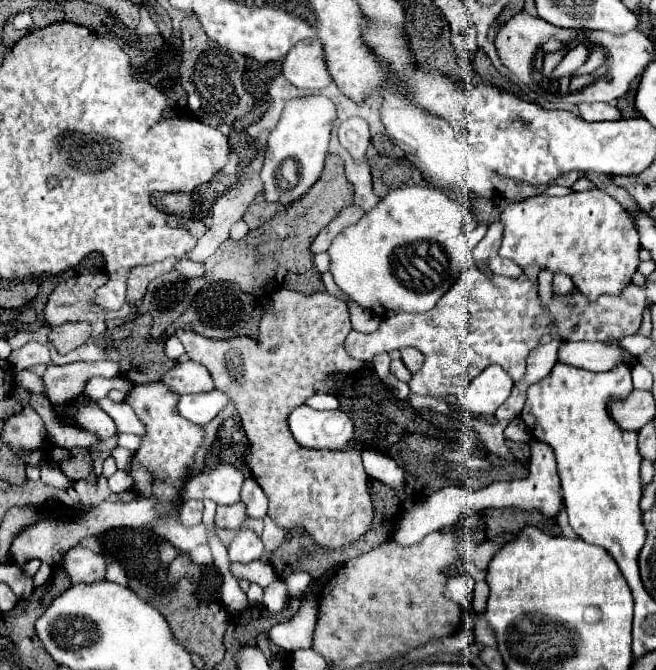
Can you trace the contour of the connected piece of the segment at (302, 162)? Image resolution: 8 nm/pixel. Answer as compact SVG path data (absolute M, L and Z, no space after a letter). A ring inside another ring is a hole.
M302 97L302 99L290 99L286 103L286 109L282 113L280 123L274 127L268 139L268 151L266 151L266 161L262 167L262 181L264 181L264 197L268 203L282 203L290 205L296 199L300 199L322 175L324 169L324 159L328 151L328 141L330 141L330 127L336 117L336 107L330 99L326 97ZM292 159L298 165L298 183L296 187L282 187L278 183L278 173L280 165ZM268 179L274 181L274 185L268 187Z

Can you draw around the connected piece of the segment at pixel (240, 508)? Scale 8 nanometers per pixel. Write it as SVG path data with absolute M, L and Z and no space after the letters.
M236 503L236 505L228 505L228 507L216 507L216 517L214 517L214 523L222 529L240 529L242 521L246 517L246 507L242 503Z

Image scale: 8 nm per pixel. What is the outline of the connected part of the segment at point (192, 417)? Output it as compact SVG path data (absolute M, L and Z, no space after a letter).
M218 389L200 395L182 395L178 399L178 415L196 425L206 425L210 419L218 415L218 411L224 409L228 401L230 399Z

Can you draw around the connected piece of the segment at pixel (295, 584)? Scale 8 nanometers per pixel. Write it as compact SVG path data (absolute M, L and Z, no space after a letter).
M296 571L296 573L288 575L286 577L286 585L288 585L290 597L300 597L306 591L306 587L310 585L310 581L312 581L312 577L306 571Z

